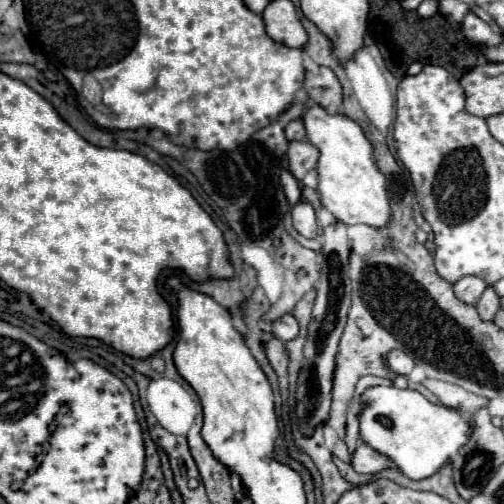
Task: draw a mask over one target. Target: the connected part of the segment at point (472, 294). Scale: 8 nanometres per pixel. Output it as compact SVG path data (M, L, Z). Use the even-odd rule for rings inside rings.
M465 275L455 283L455 295L465 303L477 303L481 293L485 291L487 283L475 275Z

